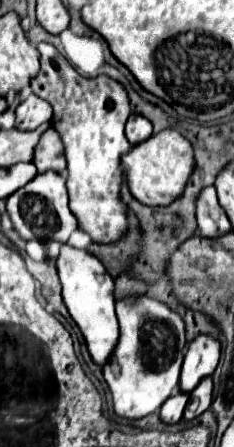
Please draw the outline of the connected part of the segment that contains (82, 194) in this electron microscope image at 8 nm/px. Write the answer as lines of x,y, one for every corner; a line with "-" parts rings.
48,42
38,44
38,52
40,72
30,80
30,86
38,98
50,102
54,108
52,128
62,138
68,162
70,210
94,242
114,242
126,230
126,206
118,194
122,176
116,176
116,172
120,168
120,156
130,150
130,142
124,136
124,124
130,116
128,92
124,84
106,74
96,78
80,76

